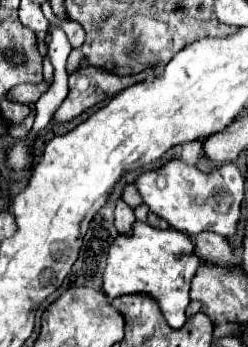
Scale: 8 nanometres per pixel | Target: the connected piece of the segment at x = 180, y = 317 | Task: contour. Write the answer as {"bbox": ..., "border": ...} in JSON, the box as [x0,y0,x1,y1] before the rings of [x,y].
{"bbox":[103,221,203,329],"border":[[[137,221],[131,237],[119,235],[109,247],[107,267],[103,273],[103,291],[109,299],[137,293],[151,295],[157,301],[167,325],[171,325],[171,329],[181,329],[187,321],[185,309],[191,301],[191,279],[201,263],[203,259],[195,255],[195,241],[191,241],[189,235],[175,229],[153,229]]]}

